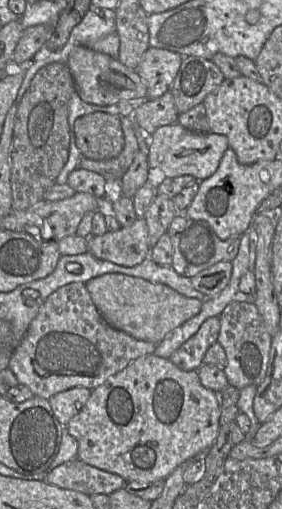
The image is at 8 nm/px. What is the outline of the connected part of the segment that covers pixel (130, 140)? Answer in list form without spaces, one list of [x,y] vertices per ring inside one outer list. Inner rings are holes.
[[[121,116],[120,121],[124,135],[124,147],[121,153],[108,160],[92,160],[82,156],[79,168],[96,172],[106,180],[122,179],[140,149],[134,133],[133,117]]]

